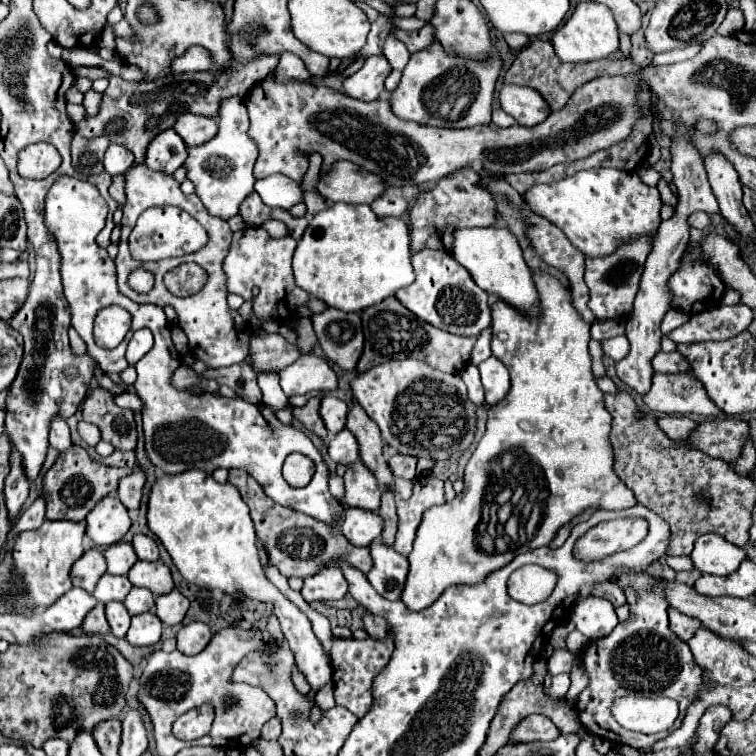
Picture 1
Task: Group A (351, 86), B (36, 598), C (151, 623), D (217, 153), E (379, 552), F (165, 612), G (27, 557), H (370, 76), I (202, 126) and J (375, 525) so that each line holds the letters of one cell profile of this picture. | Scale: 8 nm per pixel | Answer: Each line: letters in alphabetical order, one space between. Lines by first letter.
A H
B G
C
D
E
F
I
J

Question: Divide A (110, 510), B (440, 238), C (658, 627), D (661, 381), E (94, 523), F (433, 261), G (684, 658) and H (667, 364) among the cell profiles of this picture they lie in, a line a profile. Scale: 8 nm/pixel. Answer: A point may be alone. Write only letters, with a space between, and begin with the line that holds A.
A E
B
C G
D
F
H

